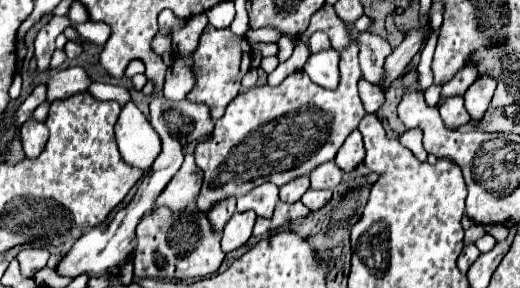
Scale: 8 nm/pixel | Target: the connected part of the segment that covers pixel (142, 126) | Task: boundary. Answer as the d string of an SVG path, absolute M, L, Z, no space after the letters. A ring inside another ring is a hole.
M129 102L121 108L115 138L125 164L149 170L161 152L161 140L141 110Z

